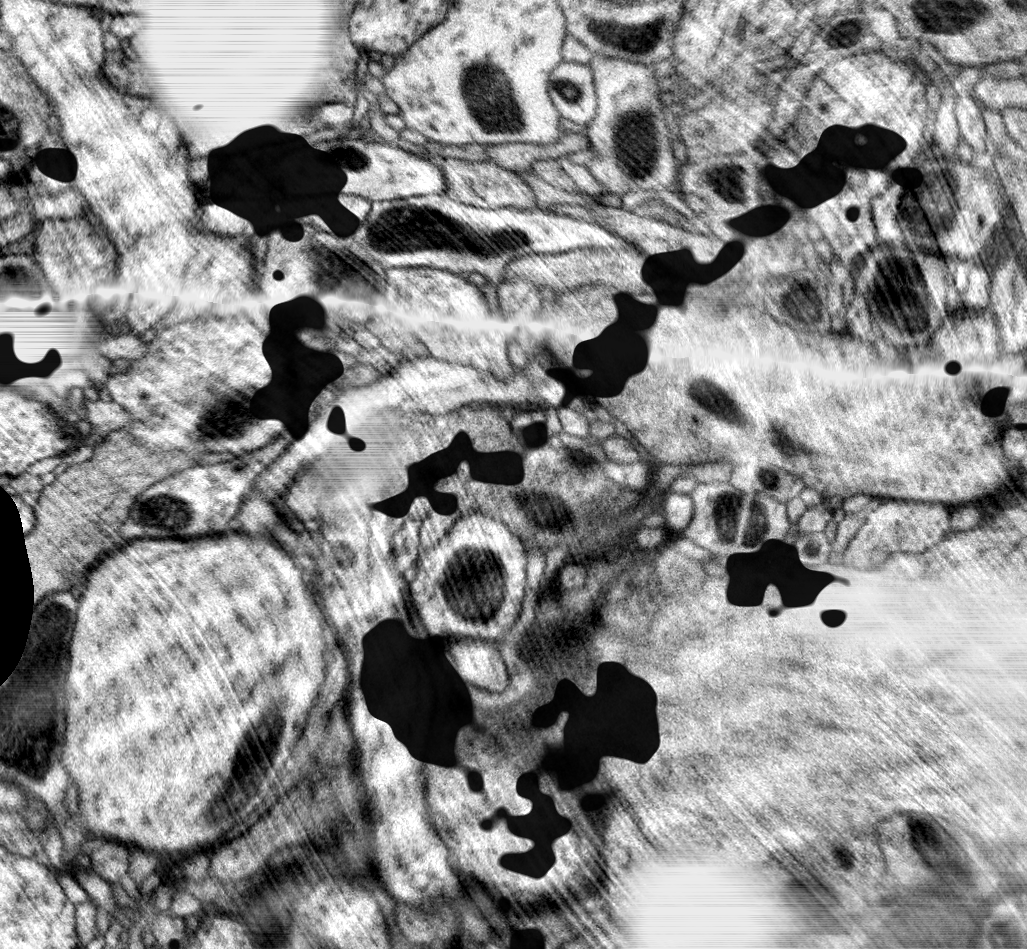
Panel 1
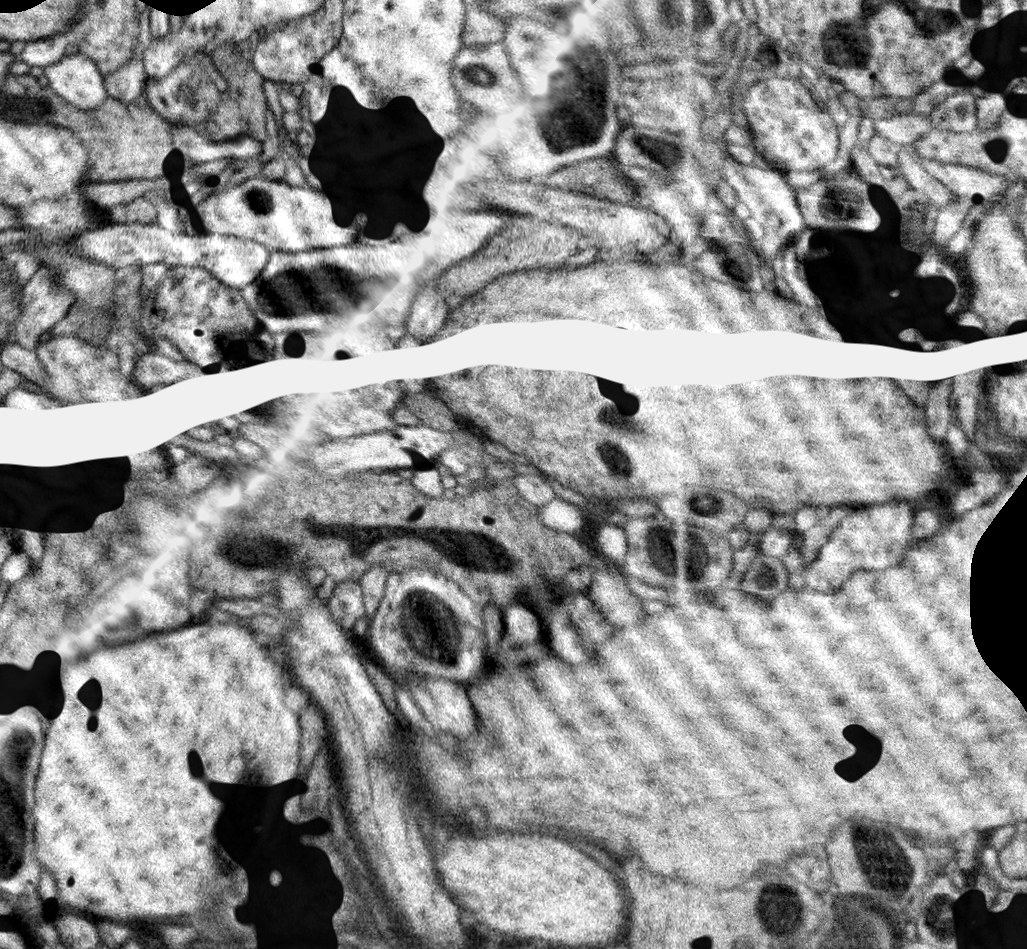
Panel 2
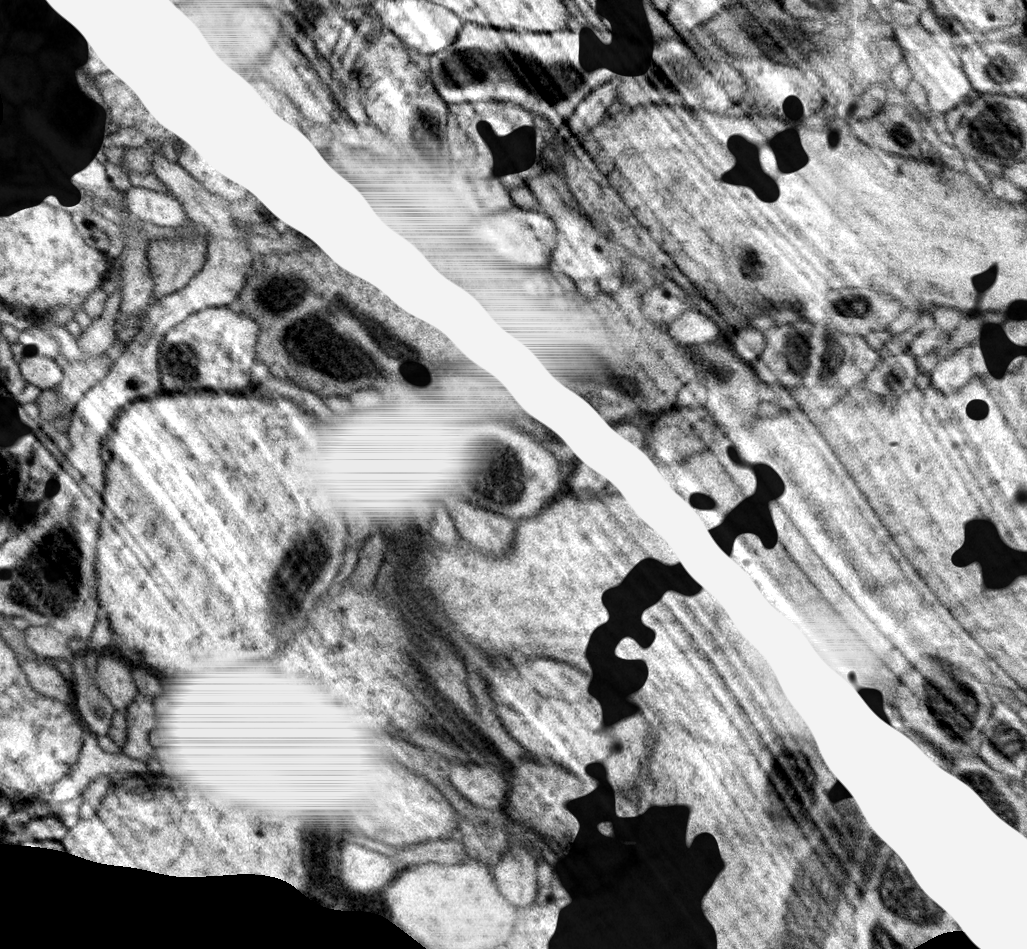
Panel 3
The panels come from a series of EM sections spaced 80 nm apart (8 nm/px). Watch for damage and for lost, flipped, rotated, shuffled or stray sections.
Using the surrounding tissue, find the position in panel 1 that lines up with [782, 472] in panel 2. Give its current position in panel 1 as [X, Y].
[842, 462]

